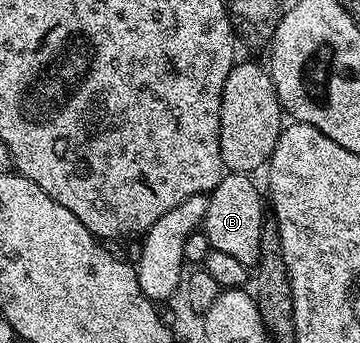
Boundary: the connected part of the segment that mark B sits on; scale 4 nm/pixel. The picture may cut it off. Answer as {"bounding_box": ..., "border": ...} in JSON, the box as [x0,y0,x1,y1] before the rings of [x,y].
{"bounding_box":[204,173,264,268],"border":[[[223,173],[220,184],[211,190],[206,204],[206,221],[204,231],[209,249],[225,252],[235,260],[240,260],[247,268],[258,265],[260,256],[260,236],[262,235],[262,202],[264,206],[264,194],[258,191],[255,179],[249,174]]]}

